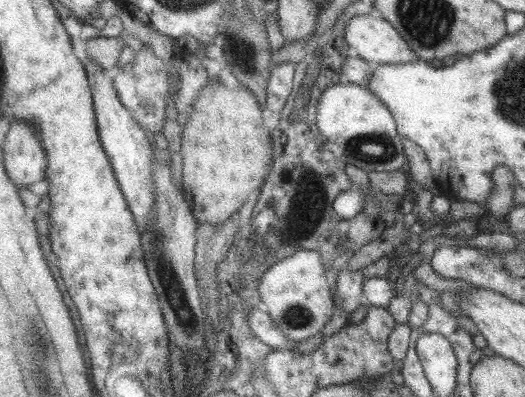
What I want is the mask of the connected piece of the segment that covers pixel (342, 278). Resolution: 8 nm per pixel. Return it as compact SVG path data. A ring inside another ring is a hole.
M356 270L353 273L340 272L336 277L336 296L335 299L339 307L348 315L358 311L365 303L363 295L364 282L367 280L366 275Z

